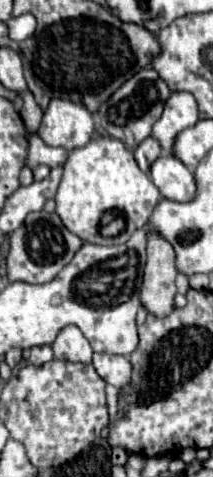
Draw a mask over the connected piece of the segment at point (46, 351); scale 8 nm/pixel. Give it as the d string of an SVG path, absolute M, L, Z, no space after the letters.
M37 346L37 348L31 348L31 354L29 354L29 362L35 364L35 366L41 366L41 364L47 364L53 360L53 352L51 352L51 346Z

